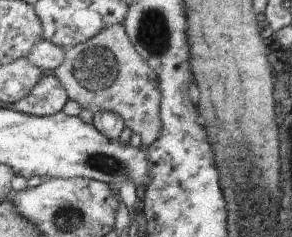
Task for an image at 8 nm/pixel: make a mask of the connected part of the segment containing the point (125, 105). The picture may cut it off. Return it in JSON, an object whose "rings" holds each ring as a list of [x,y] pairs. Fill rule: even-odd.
{"rings":[[[114,24],[102,29],[96,36],[81,42],[74,47],[68,48],[65,53],[64,62],[51,72],[64,86],[70,100],[78,102],[81,108],[92,110],[92,112],[102,112],[110,110],[116,112],[123,120],[123,124],[138,134],[141,138],[141,147],[147,147],[154,142],[160,132],[162,132],[162,122],[160,120],[161,92],[159,89],[159,78],[156,72],[144,62],[144,58],[136,52],[133,42],[130,42],[129,34],[126,34],[124,24]]]}

